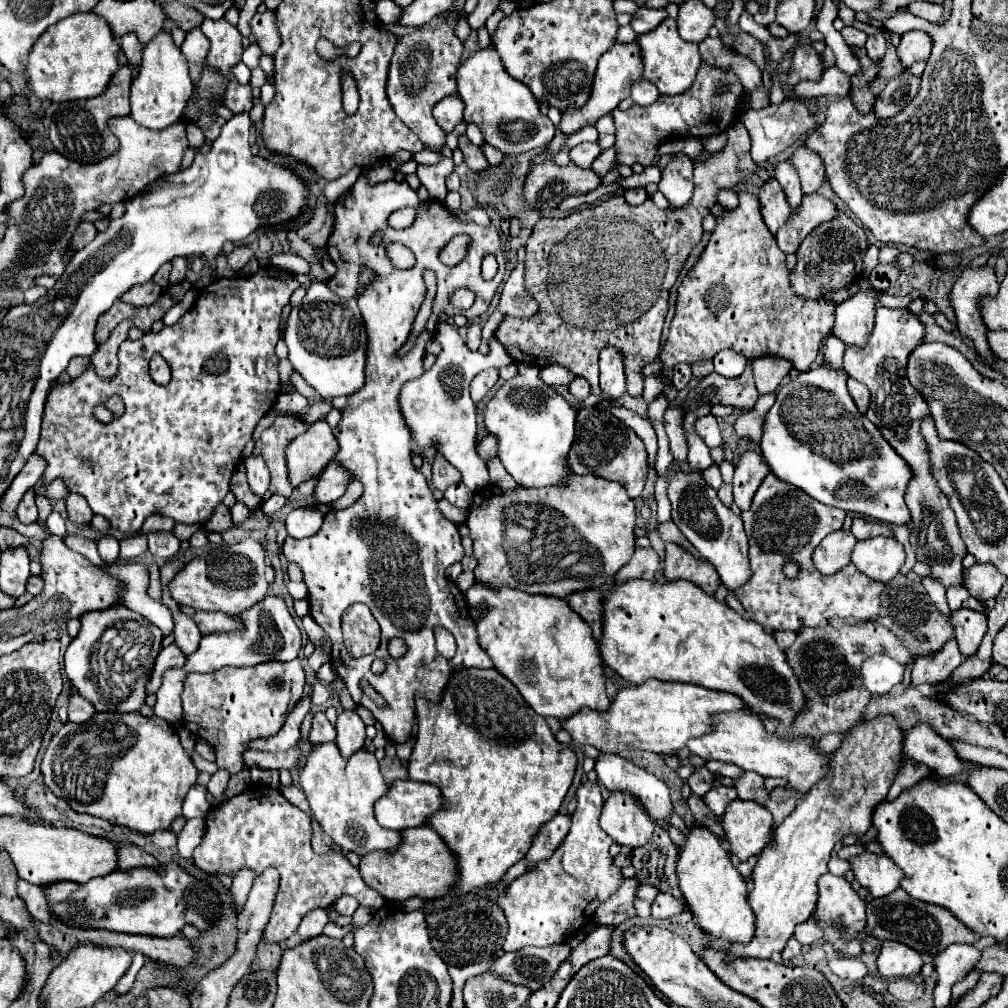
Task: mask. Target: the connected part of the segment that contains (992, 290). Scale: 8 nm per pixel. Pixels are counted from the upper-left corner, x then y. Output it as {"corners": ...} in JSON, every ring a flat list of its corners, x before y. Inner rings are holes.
{"corners":[[969,268,965,270,953,284,951,292,949,292,949,300,951,300,951,306,955,310,955,316,957,316,957,328,959,332,969,338,973,344,975,344,975,352,977,352,977,358,981,360,989,360,989,362,995,362,997,356,991,352,989,348,989,342,987,342,987,326,981,318,981,310,979,310,979,304,983,298,987,296,995,296,999,292,999,284,995,280,995,272,991,268]]}

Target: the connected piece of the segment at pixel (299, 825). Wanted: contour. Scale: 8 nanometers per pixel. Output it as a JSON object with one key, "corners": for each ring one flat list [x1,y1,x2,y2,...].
{"corners":[[267,788,263,794,239,794,229,798,227,802,219,804,217,808,213,808,209,812,207,818,207,830,205,836,201,840,201,844,195,848,193,854,195,864,209,872,209,874,229,874,235,876,237,870,241,868,251,868,255,872,263,872,265,868,277,868,281,874,281,888,279,888,279,896,275,900,275,908,271,914,271,920,265,928,265,942,279,942,279,940,287,940,291,934,295,934,301,918,313,910,313,908,331,908,337,898,349,894,355,896,359,900,361,906,369,906,369,908,381,908,385,904,385,898,375,892,373,888,369,888,359,870,355,866,349,864,347,858,343,858,339,852,329,852,325,856,317,856,311,848,311,818,309,814,301,812,297,806,293,806,279,790,271,790]]}

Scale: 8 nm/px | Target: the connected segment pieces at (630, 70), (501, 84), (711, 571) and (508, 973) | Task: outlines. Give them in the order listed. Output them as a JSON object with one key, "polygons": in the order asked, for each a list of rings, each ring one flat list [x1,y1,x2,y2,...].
{"polygons":[[[637,42,615,44,611,50,607,50,599,58,599,66,597,66,597,74,595,74,593,90,591,90,591,100,583,108,579,108,575,112,567,112,561,118,559,130,563,134,573,134,575,130,579,130,585,124,595,124,601,116,615,110,621,100,629,98,631,96,631,84,641,80,641,78,643,78,643,60,641,60,641,52,639,52,639,44]],[[493,46,477,50,459,66,457,94,465,104,465,122,479,124,485,142,503,154,521,154,543,148,555,136,553,122,541,114,539,102,531,96,531,90,507,74,499,52]],[[667,542,663,574,667,580,691,580,711,596,721,584,719,574,715,572,715,568,711,568,711,564,707,564,705,560,697,560,693,554,673,542]],[[569,944,547,948,527,946,523,950,503,954,501,958,497,958,491,972,499,972,503,974,505,980,511,980,513,984,523,984,531,992,535,992,551,980,559,964,567,960,569,952,571,952]]]}

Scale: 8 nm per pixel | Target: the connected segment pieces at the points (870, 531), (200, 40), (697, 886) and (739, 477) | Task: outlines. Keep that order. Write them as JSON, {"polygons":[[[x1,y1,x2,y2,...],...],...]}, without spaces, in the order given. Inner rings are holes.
{"polygons":[[[855,518,853,520,853,528,851,532,855,534,857,540,867,540,867,538,875,538,879,534,883,536,893,536,893,530,883,524,883,522,869,522,869,520,863,520,863,518]],[[195,28,191,32,187,32,185,42,181,46,181,52,185,54,187,62,189,62,189,72,191,72,191,80,197,84,197,80,203,74,203,66,205,66,205,58,209,52,209,40,207,36]],[[691,828,685,848,679,850,677,876,687,906,709,936,721,938,729,944,747,942,755,936,755,914,747,904,747,882,731,864,729,852,723,848,721,840,715,834,707,832,707,828]],[[745,452,735,466,735,478,733,478,733,496,739,510,749,510,751,500,761,486,763,478,769,474,767,464,761,460,759,452]]]}

